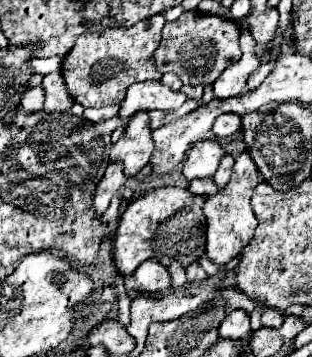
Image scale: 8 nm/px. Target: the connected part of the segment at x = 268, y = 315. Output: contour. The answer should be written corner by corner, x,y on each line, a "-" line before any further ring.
268,309
263,313
261,323
262,326
265,327
279,328
282,325
284,318
285,315
283,311
278,309

